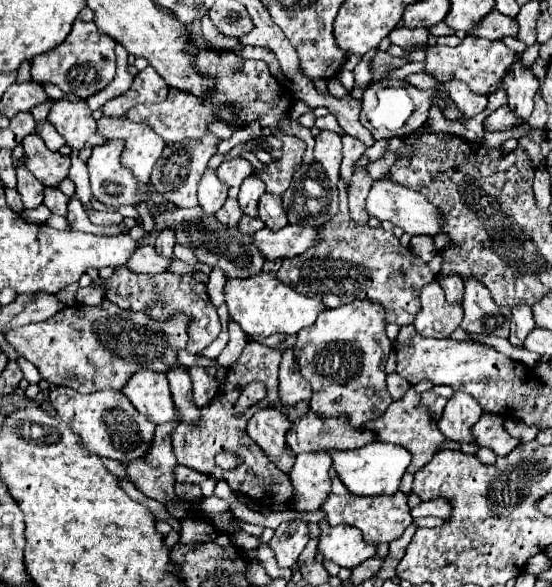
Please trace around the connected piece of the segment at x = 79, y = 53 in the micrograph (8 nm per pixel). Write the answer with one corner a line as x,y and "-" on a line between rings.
77,19
77,23
73,25
69,37
57,45
55,49
51,49
49,53
41,53
37,57
33,57
33,67
31,67
31,77
33,81
45,85
57,85
63,93
75,93
81,99
87,99
95,93
99,93
101,89
105,89
113,77
115,77
115,41
111,37
105,37
105,33
101,33
97,29
97,25
91,21
81,21

